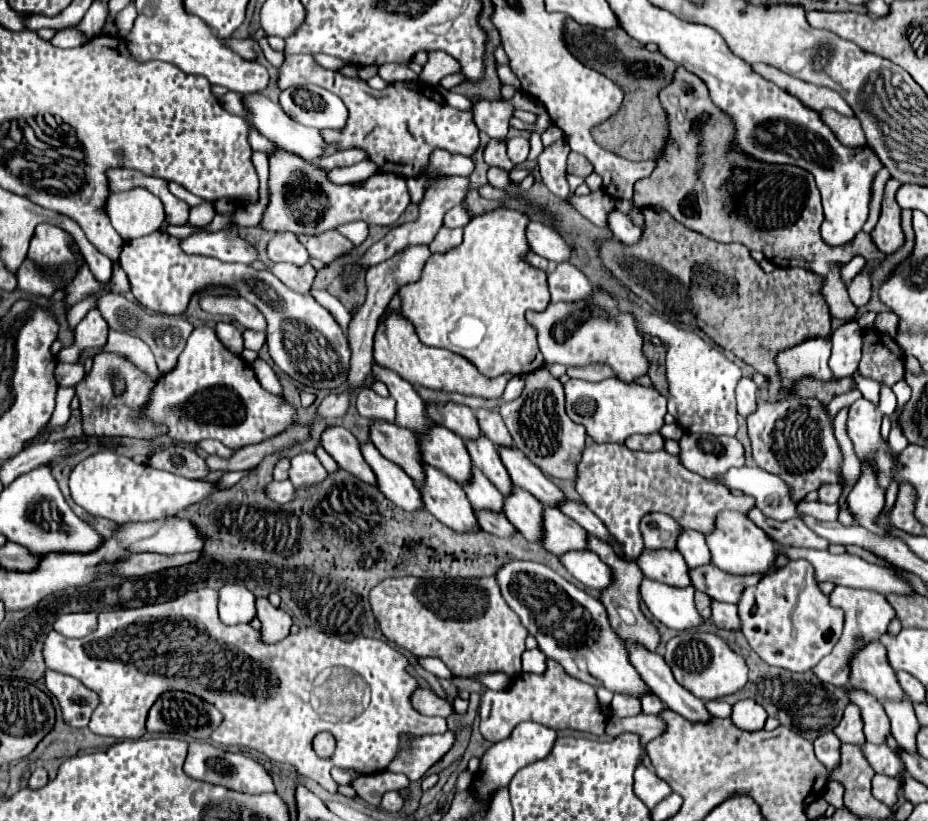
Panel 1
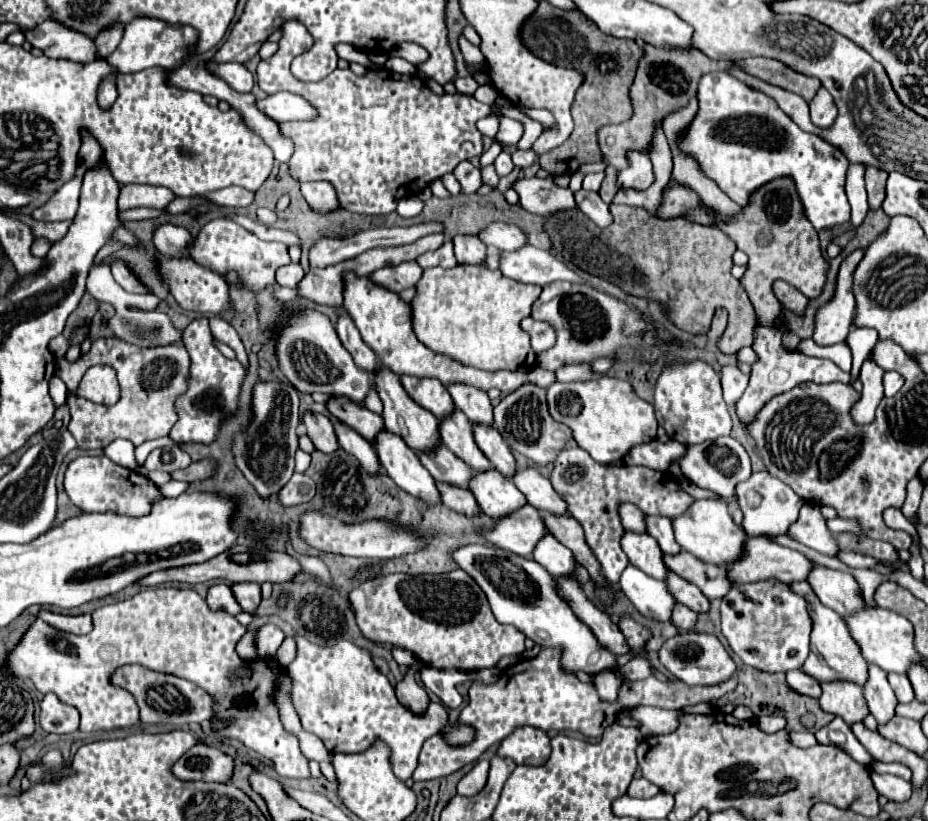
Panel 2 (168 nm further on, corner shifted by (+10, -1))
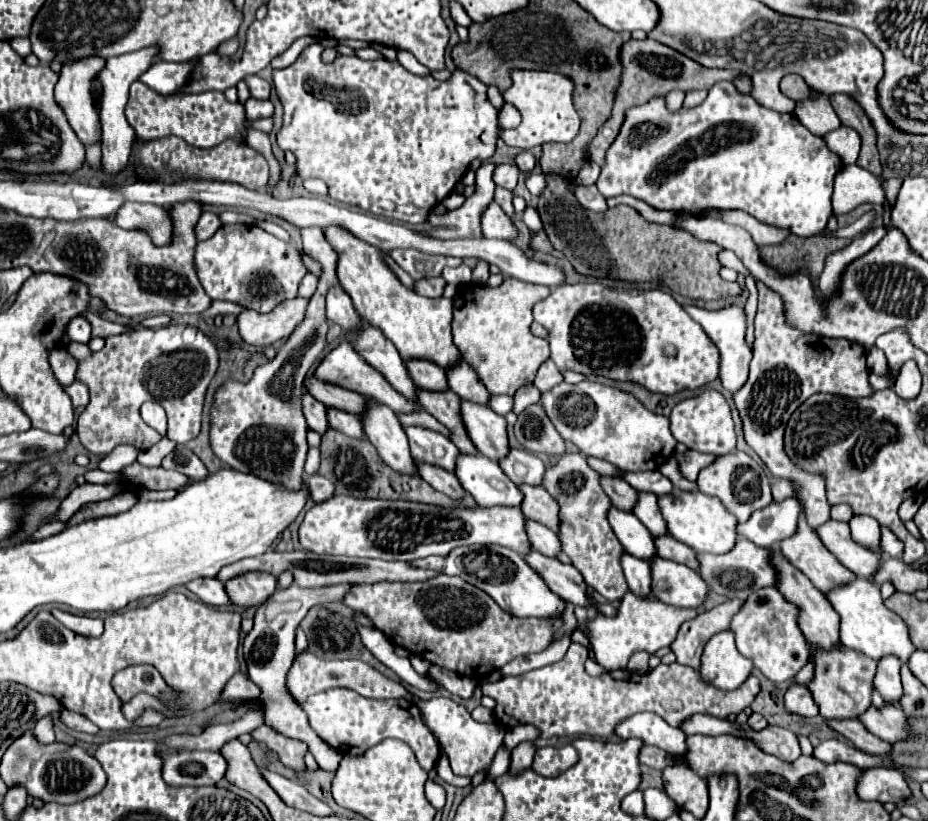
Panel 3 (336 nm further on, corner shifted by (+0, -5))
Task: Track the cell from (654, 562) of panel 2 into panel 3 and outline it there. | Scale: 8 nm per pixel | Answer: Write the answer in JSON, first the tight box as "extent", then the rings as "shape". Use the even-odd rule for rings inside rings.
{"extent":[608,509,656,563],"shape":[[[610,509],[608,521],[624,545],[626,553],[652,563],[656,559],[656,543],[654,537],[648,533],[648,529],[630,513],[620,513],[620,509]]]}

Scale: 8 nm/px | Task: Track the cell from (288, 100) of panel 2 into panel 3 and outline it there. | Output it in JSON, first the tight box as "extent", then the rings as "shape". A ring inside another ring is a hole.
{"extent":[244,99,274,119],"shape":[[[248,99],[244,103],[244,109],[246,109],[248,117],[252,117],[252,119],[274,115],[274,105],[272,105],[270,99]]]}

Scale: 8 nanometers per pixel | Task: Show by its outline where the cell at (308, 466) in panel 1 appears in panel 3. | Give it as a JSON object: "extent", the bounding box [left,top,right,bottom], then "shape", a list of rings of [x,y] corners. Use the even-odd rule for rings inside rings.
{"extent":[306,447,320,475],"shape":[[[310,447],[308,459],[306,459],[306,475],[314,475],[320,469],[320,449]]]}

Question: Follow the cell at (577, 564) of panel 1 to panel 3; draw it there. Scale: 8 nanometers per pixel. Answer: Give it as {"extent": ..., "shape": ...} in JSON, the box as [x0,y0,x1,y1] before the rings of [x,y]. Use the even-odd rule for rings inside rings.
{"extent":[528,519,562,557],"shape":[[[528,519],[528,537],[530,537],[532,547],[538,553],[544,553],[546,557],[558,557],[562,553],[562,543],[558,535],[532,519]]]}

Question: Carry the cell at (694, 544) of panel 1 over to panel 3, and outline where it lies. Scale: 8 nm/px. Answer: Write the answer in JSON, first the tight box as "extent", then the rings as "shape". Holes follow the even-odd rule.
{"extent":[634,493,668,537],"shape":[[[640,493],[640,501],[636,503],[634,515],[644,523],[644,527],[652,533],[652,537],[668,535],[666,521],[658,507],[658,497],[654,493]]]}

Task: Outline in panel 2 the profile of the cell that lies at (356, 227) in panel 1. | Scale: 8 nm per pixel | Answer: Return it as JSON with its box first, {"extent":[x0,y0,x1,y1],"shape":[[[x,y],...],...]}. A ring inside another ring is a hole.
{"extent":[300,181,340,213],"shape":[[[322,181],[320,183],[302,183],[300,189],[302,189],[302,195],[306,197],[306,201],[310,203],[310,207],[318,209],[320,213],[328,213],[328,211],[334,211],[340,207],[330,183],[328,185]]]}

